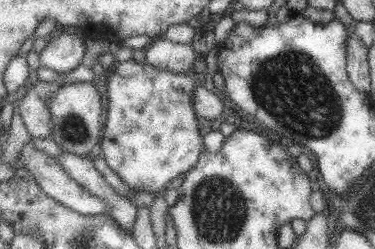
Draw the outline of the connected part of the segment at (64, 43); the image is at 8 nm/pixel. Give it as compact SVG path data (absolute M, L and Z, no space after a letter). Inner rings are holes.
M63 32L57 38L48 41L48 45L39 53L39 59L47 68L62 73L75 70L85 60L87 46L81 40L79 32Z

